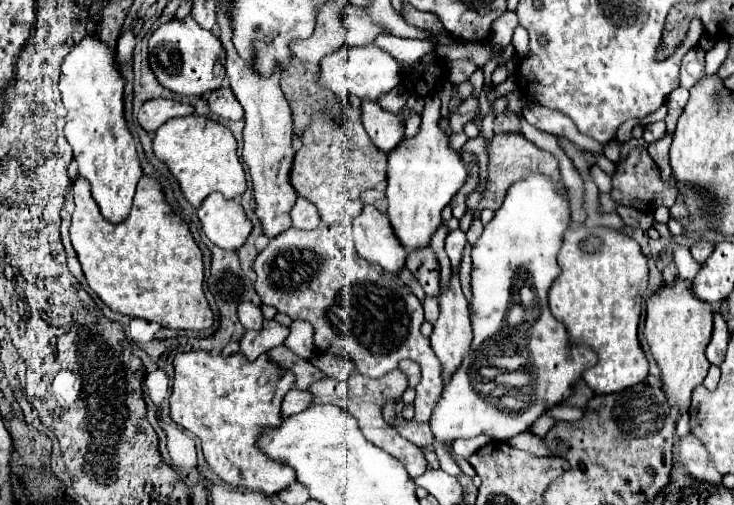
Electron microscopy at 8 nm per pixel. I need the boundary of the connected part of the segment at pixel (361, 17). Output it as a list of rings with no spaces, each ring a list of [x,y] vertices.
[[[346,4],[342,8],[342,24],[346,30],[346,44],[370,44],[376,40],[378,34],[384,34],[388,30],[382,30],[370,16],[366,8]]]

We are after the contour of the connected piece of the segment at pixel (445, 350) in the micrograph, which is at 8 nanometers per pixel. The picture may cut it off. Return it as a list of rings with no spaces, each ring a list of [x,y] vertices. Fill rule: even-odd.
[[[452,270],[452,278],[448,282],[448,286],[440,292],[438,296],[440,300],[440,316],[434,324],[434,332],[430,336],[430,342],[432,342],[432,348],[436,352],[436,356],[440,358],[442,362],[442,376],[444,376],[444,382],[450,380],[450,376],[456,372],[456,368],[460,366],[462,358],[464,358],[464,352],[468,352],[470,348],[470,340],[472,340],[472,328],[470,328],[470,310],[468,310],[468,300],[466,296],[462,294],[462,288],[460,288],[460,278],[458,278],[458,270]]]

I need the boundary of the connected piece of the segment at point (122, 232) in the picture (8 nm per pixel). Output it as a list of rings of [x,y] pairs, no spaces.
[[[146,174],[140,178],[134,206],[120,224],[104,220],[90,194],[90,184],[82,176],[72,182],[70,192],[76,204],[70,240],[88,286],[106,306],[114,312],[158,322],[174,330],[206,330],[212,326],[212,310],[202,290],[202,252],[194,242],[188,224],[166,202],[156,178]]]

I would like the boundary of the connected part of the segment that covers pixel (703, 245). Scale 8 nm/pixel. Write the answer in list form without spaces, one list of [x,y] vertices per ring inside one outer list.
[[[700,240],[700,242],[696,242],[696,244],[690,248],[692,256],[694,256],[696,262],[700,262],[700,264],[706,262],[706,258],[712,254],[712,250],[714,250],[714,244],[712,244],[712,242],[706,242],[706,240]]]

